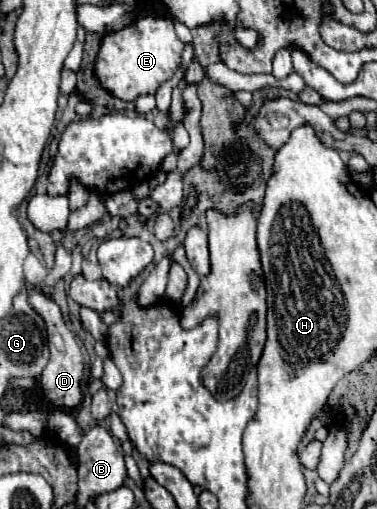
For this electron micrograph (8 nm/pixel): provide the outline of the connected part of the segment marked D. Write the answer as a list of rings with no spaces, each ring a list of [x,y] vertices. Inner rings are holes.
[[[27,287],[29,297],[31,297],[31,307],[43,317],[45,325],[47,325],[47,335],[49,335],[49,349],[51,349],[51,359],[49,365],[45,367],[45,371],[41,373],[41,391],[45,395],[45,399],[59,409],[67,409],[73,411],[81,405],[83,401],[83,393],[85,393],[85,363],[83,363],[83,355],[81,349],[75,341],[75,335],[69,331],[69,327],[65,325],[59,307],[55,305],[53,299],[47,299],[43,293],[35,291],[33,287]]]

